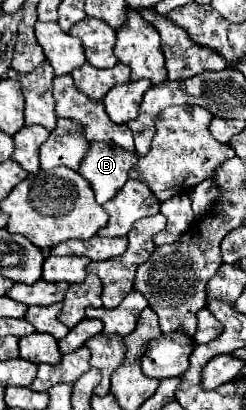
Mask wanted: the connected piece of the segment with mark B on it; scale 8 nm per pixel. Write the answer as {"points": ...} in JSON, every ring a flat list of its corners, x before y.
{"points":[[92,141,78,173,94,189,96,203,104,205,126,183,128,171,136,161,138,155,124,151,116,143]]}

